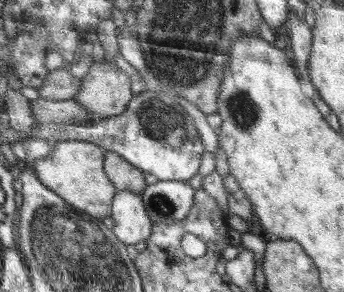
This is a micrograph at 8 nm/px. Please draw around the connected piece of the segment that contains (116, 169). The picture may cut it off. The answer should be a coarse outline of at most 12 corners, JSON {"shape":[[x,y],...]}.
{"shape":[[107,151],[104,172],[114,187],[141,193],[142,170]]}

